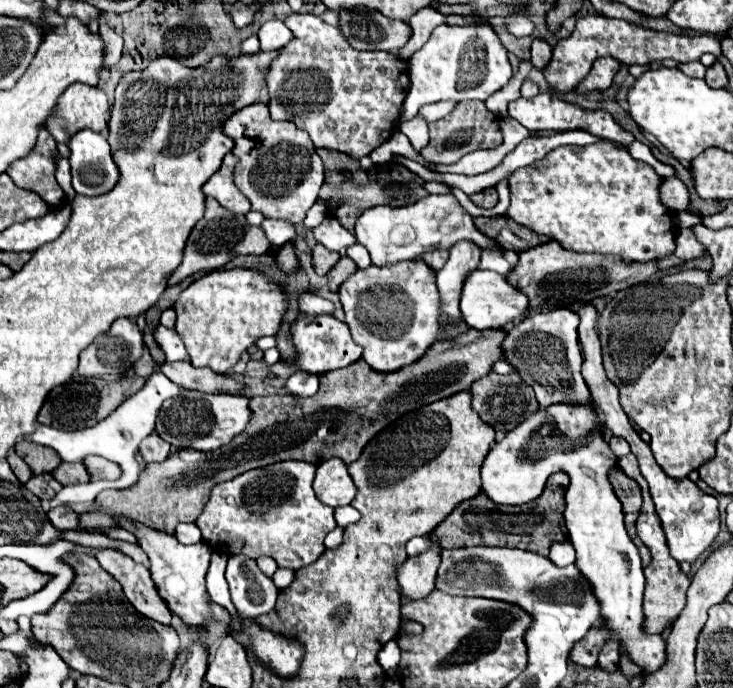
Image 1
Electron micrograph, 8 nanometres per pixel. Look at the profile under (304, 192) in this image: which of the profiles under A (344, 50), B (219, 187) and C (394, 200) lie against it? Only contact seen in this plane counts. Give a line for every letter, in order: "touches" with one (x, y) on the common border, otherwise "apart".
A: touches (293, 124)
B: touches (236, 184)
C: touches (323, 174)

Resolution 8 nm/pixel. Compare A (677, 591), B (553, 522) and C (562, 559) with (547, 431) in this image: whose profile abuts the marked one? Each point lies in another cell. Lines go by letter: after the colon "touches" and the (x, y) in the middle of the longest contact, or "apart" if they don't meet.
A: touches (642, 608)
B: touches (564, 498)
C: touches (573, 548)

